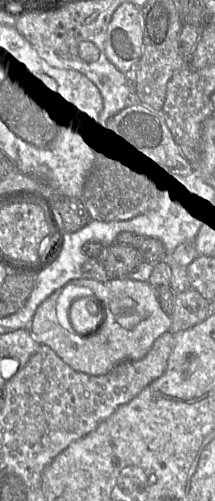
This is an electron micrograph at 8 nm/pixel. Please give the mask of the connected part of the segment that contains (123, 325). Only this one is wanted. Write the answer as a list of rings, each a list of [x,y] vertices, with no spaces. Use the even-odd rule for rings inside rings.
[[[80,278],[56,290],[39,305],[29,331],[39,344],[50,347],[73,370],[100,376],[121,362],[145,357],[155,340],[169,332],[170,327],[171,316],[162,310],[157,291],[148,282],[129,278],[110,278],[106,282]],[[79,298],[92,298],[101,307],[101,321],[88,335],[76,333],[69,319],[70,307]]]

